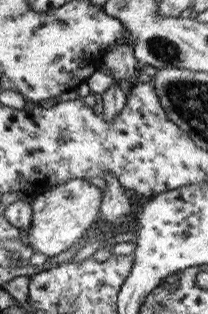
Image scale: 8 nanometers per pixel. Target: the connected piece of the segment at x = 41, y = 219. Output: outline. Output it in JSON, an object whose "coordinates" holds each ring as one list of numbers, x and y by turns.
{"coordinates":[[72,179,36,194,30,204,30,226,23,231,22,243,31,253,53,256,71,247,97,219,102,190,85,180]]}

